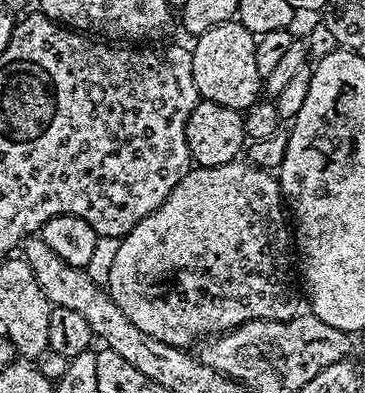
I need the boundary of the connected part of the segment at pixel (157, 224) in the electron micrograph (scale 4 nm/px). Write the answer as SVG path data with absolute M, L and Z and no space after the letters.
M242 159L224 163L220 167L191 168L190 172L184 175L184 179L180 179L180 183L172 187L172 195L168 195L168 199L164 199L164 203L160 203L160 207L156 207L152 215L140 219L140 223L136 223L136 227L132 227L132 231L128 231L117 245L118 250L110 261L110 274L106 277L107 282L105 281L110 297L116 307L120 307L120 311L124 311L124 315L128 315L128 319L132 319L136 327L140 327L140 331L177 349L186 349L190 344L193 346L211 335L235 329L236 326L249 321L287 321L299 316L301 309L298 308L301 305L303 308L304 305L304 297L296 280L296 261L292 256L292 229L288 224L287 210L284 208L282 187L278 184L277 176L269 168L258 168Z

